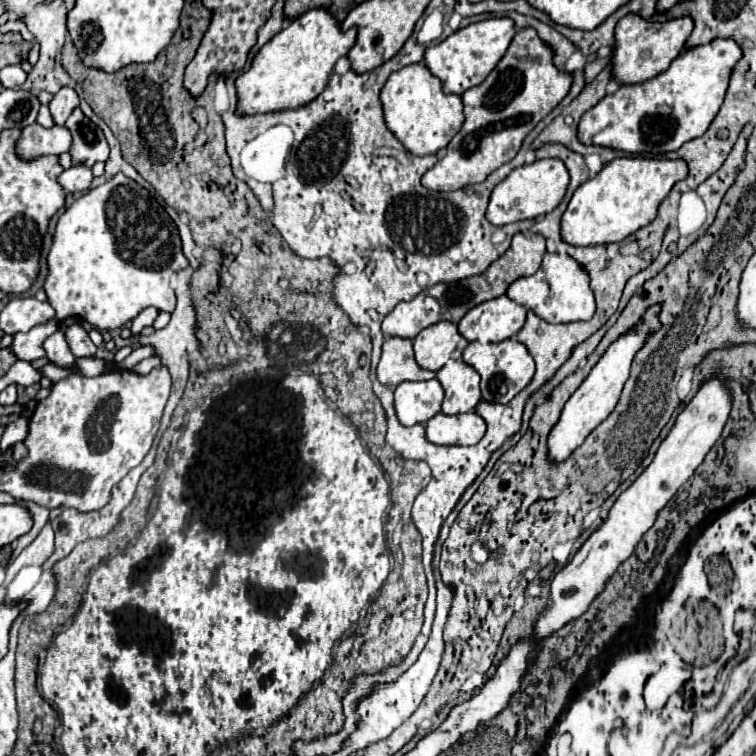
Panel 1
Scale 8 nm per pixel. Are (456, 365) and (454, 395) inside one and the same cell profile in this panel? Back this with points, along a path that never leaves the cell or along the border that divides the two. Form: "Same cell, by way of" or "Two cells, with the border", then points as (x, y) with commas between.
Same cell, by way of (457, 381)

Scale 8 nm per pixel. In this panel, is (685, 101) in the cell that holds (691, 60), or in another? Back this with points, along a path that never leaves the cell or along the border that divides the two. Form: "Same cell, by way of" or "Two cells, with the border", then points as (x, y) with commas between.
Same cell, by way of (698, 80)

